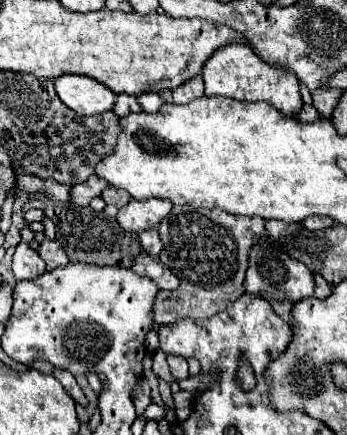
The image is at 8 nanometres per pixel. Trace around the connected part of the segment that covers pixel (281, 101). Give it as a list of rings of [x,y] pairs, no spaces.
[[[227,44],[223,48],[217,48],[215,54],[209,56],[209,60],[203,64],[203,80],[205,80],[205,96],[227,96],[235,100],[263,100],[271,106],[275,106],[285,116],[295,116],[295,112],[303,106],[301,94],[299,94],[299,82],[295,74],[289,70],[283,70],[279,66],[269,66],[253,50],[249,50],[247,44]]]

